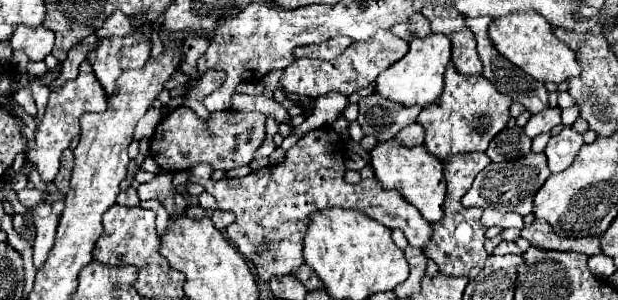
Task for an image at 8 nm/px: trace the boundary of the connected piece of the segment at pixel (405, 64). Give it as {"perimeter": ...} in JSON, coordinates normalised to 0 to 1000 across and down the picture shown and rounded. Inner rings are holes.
{"perimeter":[[[697,110],[684,130],[668,130],[662,143],[662,170],[652,197],[636,210],[610,257],[610,297],[617,323],[642,337],[649,350],[694,350],[710,330],[717,303],[717,243],[723,210],[730,203],[730,137],[714,110]]]}

